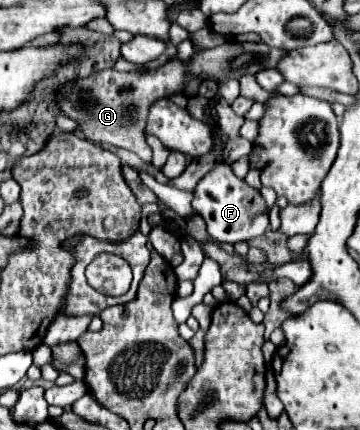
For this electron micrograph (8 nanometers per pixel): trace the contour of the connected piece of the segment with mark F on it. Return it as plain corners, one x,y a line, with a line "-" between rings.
220,162
216,164
196,186
192,208
206,220
206,230
216,242
236,244
240,240
254,240
262,236
270,222
268,222
268,206
262,194
248,186
242,178
238,178
230,164

